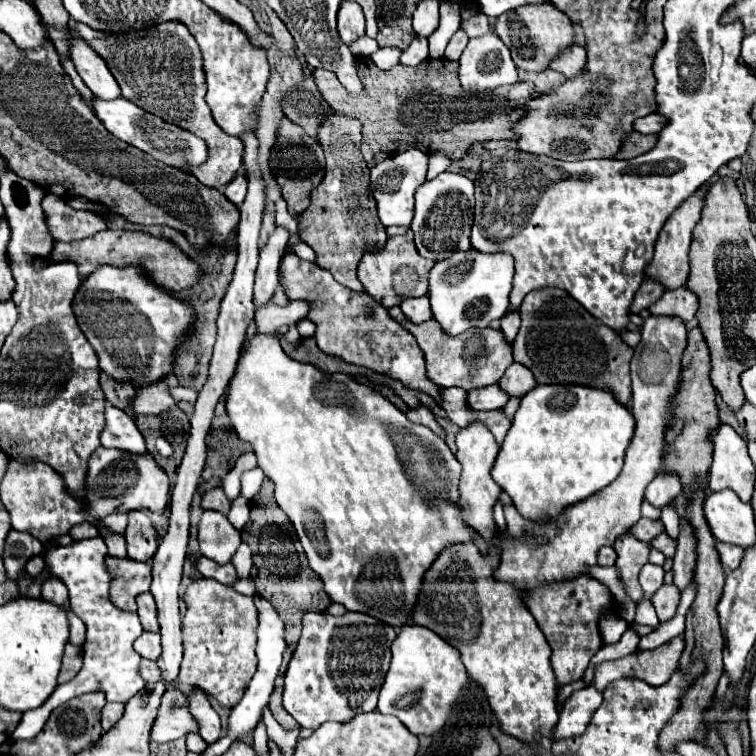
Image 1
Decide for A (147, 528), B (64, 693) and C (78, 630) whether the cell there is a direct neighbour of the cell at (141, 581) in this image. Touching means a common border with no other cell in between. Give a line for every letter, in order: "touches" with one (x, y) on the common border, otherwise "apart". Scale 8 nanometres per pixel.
A: touches (138, 560)
B: touches (109, 590)
C: apart

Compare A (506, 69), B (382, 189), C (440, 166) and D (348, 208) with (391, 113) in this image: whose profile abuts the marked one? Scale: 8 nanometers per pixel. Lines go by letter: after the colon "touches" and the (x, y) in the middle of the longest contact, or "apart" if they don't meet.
A: touches (478, 92)
B: touches (408, 149)
C: touches (442, 151)
D: touches (361, 132)

